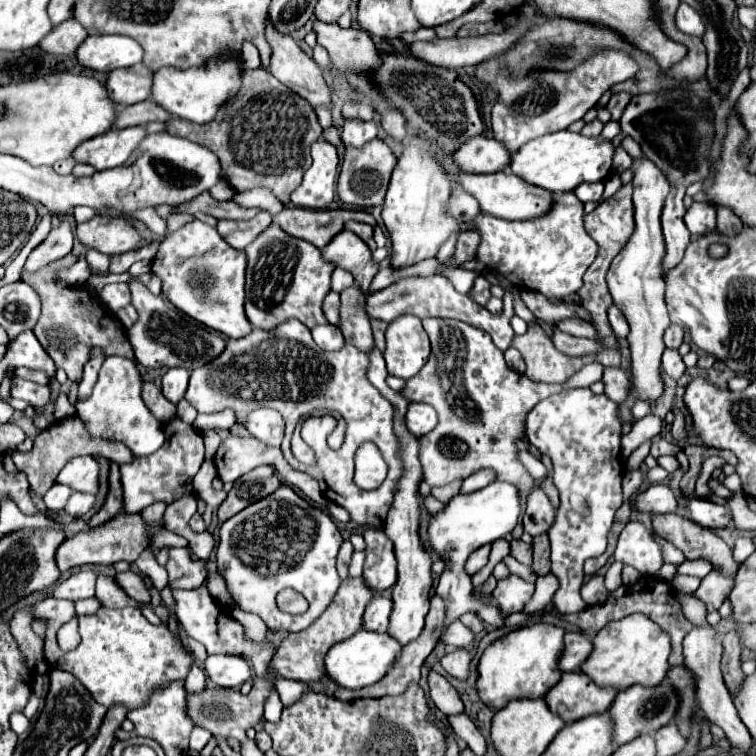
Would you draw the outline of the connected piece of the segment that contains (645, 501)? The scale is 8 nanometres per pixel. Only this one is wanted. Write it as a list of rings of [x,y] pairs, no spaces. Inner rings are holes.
[[[664,483],[650,485],[646,491],[642,491],[636,499],[636,505],[638,511],[646,511],[646,513],[672,513],[678,509],[674,491]]]

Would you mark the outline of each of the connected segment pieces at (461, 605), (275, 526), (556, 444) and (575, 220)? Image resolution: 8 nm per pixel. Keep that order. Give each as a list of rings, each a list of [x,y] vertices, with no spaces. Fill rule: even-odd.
[[[498,481],[490,483],[488,487],[484,487],[480,491],[452,497],[450,503],[446,505],[446,509],[432,517],[430,527],[428,527],[430,543],[432,543],[434,551],[440,553],[442,559],[446,561],[446,571],[440,575],[440,583],[436,587],[436,595],[442,597],[446,603],[446,621],[444,621],[442,633],[446,633],[446,629],[454,621],[458,621],[464,613],[476,613],[480,619],[484,619],[486,623],[490,623],[494,627],[504,625],[504,619],[498,617],[498,611],[494,607],[488,607],[488,605],[480,603],[476,597],[472,597],[474,589],[472,589],[470,577],[464,573],[464,561],[478,547],[482,547],[486,543],[494,543],[498,539],[506,537],[508,533],[512,533],[512,529],[518,523],[518,517],[520,517],[518,489],[514,485],[498,483]]]
[[[280,485],[268,497],[248,505],[244,511],[236,513],[234,517],[230,517],[228,521],[222,523],[220,543],[218,543],[218,551],[216,551],[216,563],[218,563],[220,573],[228,585],[228,591],[232,593],[234,601],[242,609],[260,615],[266,621],[266,625],[274,631],[290,633],[290,631],[302,631],[302,629],[310,627],[324,613],[324,609],[332,603],[332,599],[342,583],[342,579],[338,577],[338,571],[336,571],[336,555],[338,555],[340,545],[342,545],[342,535],[340,535],[336,523],[332,521],[332,517],[328,517],[320,509],[312,509],[310,503],[304,501],[302,497],[298,497],[288,485]],[[282,587],[292,587],[298,593],[306,595],[306,599],[310,603],[308,611],[302,615],[282,613],[274,601],[276,593],[282,591]]]
[[[572,389],[552,395],[540,401],[528,415],[528,441],[540,451],[552,457],[552,479],[560,491],[560,507],[556,515],[556,525],[552,525],[550,547],[552,547],[552,573],[560,579],[560,589],[554,595],[554,607],[558,613],[578,613],[584,609],[584,601],[580,597],[580,587],[584,583],[582,563],[588,557],[598,557],[606,551],[608,531],[614,521],[616,509],[622,505],[622,461],[620,461],[620,407],[610,401],[606,395],[596,395],[590,389]]]
[[[574,191],[554,195],[550,211],[536,219],[506,221],[478,213],[470,223],[480,235],[476,261],[500,271],[514,287],[538,291],[550,301],[564,301],[570,293],[576,293],[582,287],[582,275],[588,265],[598,257],[598,245],[584,229],[584,203]]]

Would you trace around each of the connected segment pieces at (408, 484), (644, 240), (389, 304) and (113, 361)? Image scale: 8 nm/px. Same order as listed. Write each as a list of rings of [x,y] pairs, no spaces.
[[[378,347],[370,349],[368,353],[368,381],[380,391],[380,395],[384,399],[388,399],[394,407],[394,435],[398,439],[400,445],[400,461],[404,467],[402,477],[398,479],[398,487],[396,487],[396,495],[392,501],[392,507],[388,511],[388,519],[384,523],[384,531],[386,535],[392,539],[394,543],[394,553],[398,559],[398,583],[392,591],[392,601],[394,601],[394,611],[392,611],[392,621],[388,627],[388,633],[392,633],[392,637],[396,637],[402,645],[408,645],[412,639],[416,639],[424,627],[424,617],[428,613],[428,605],[430,605],[430,589],[434,585],[434,573],[432,573],[432,555],[430,551],[426,551],[422,539],[420,539],[420,495],[418,495],[418,485],[422,481],[422,465],[420,465],[420,441],[416,435],[412,435],[404,423],[404,415],[406,409],[410,405],[410,401],[400,395],[398,391],[390,389],[386,383],[388,371],[386,371],[386,363],[382,357],[382,351]]]
[[[640,159],[632,163],[634,169],[634,219],[636,219],[636,231],[630,237],[630,241],[626,243],[626,247],[614,257],[610,271],[606,275],[608,281],[608,289],[612,293],[614,305],[624,313],[628,325],[630,325],[630,333],[628,333],[628,343],[632,349],[632,397],[640,397],[642,401],[654,401],[662,395],[664,385],[660,381],[660,357],[664,353],[664,343],[662,343],[662,333],[664,329],[670,325],[668,319],[668,311],[664,305],[664,281],[662,281],[662,261],[664,261],[664,253],[666,253],[666,245],[664,245],[664,235],[662,235],[662,225],[660,225],[660,213],[664,207],[664,197],[668,195],[668,179],[660,173],[660,169],[656,169],[656,165],[652,165],[652,161]]]
[[[432,275],[432,277],[408,277],[408,279],[402,279],[386,289],[380,289],[380,291],[374,291],[374,293],[368,293],[366,297],[366,313],[370,319],[380,319],[380,321],[394,321],[396,317],[400,315],[416,315],[420,319],[424,317],[448,317],[448,319],[458,319],[458,321],[464,321],[472,327],[480,327],[482,331],[486,331],[494,345],[502,351],[506,351],[514,339],[514,331],[510,325],[510,319],[514,316],[514,296],[511,291],[506,291],[503,301],[503,314],[494,315],[480,307],[476,301],[472,301],[468,295],[462,295],[454,289],[454,285],[442,277],[442,275]]]
[[[106,357],[98,381],[86,399],[76,401],[76,415],[84,417],[90,433],[96,437],[110,437],[126,443],[130,451],[138,457],[152,455],[166,441],[162,423],[150,413],[142,399],[142,375],[134,361],[124,357]]]

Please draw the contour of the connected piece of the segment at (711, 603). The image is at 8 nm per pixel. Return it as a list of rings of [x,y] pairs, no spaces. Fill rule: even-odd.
[[[718,567],[718,569],[712,569],[708,577],[702,579],[702,585],[694,595],[706,603],[708,611],[714,611],[714,609],[720,609],[722,601],[730,595],[732,589],[734,589],[734,575],[722,573],[722,569]]]

